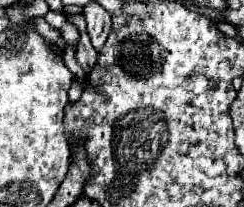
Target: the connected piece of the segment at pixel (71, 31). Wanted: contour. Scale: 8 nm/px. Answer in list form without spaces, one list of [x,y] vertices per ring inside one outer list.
[[[67,22],[59,32],[61,32],[61,38],[65,40],[65,48],[75,46],[79,42],[79,32],[77,32],[77,28],[71,22]]]

